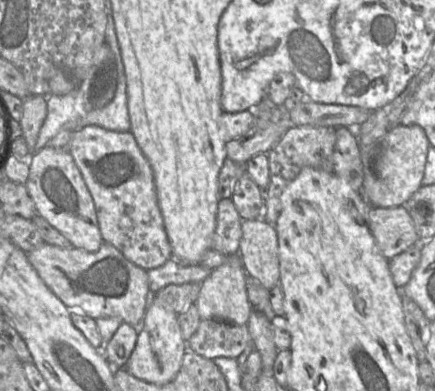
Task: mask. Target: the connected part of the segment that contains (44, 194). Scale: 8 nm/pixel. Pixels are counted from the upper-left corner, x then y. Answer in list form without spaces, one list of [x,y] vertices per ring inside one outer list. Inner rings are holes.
[[[47,145],[29,157],[29,176],[25,183],[37,213],[60,231],[73,247],[96,252],[103,241],[93,198],[70,152]]]

